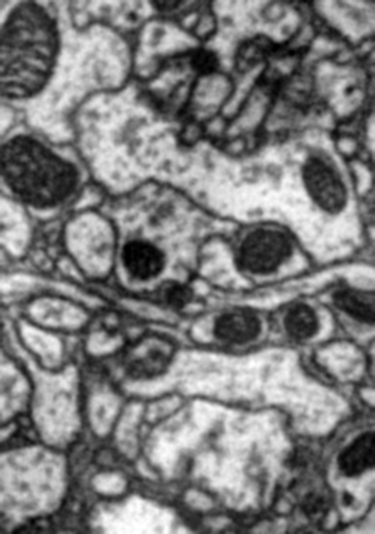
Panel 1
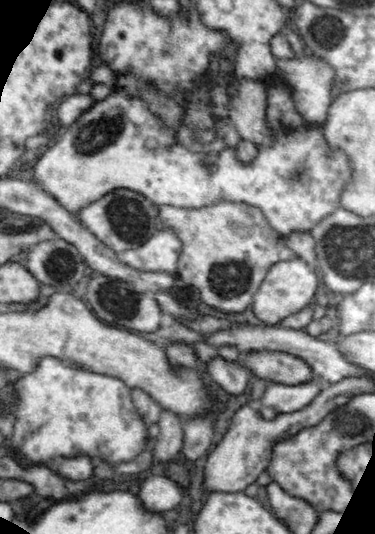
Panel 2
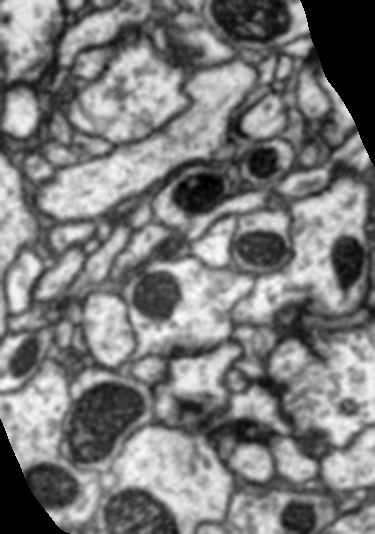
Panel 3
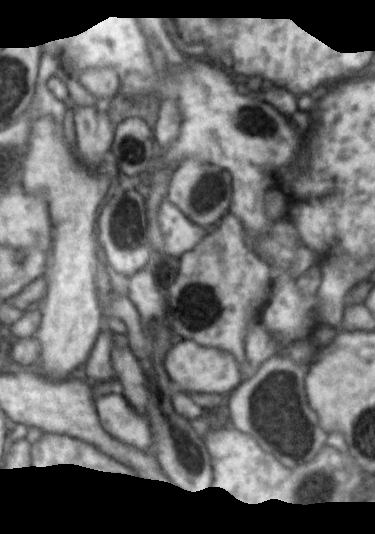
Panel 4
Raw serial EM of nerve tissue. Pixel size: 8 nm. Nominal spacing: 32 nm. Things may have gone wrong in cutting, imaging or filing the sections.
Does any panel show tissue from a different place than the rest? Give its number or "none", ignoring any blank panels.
none

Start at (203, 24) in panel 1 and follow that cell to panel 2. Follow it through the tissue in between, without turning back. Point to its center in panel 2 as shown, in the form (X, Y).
(281, 50)

